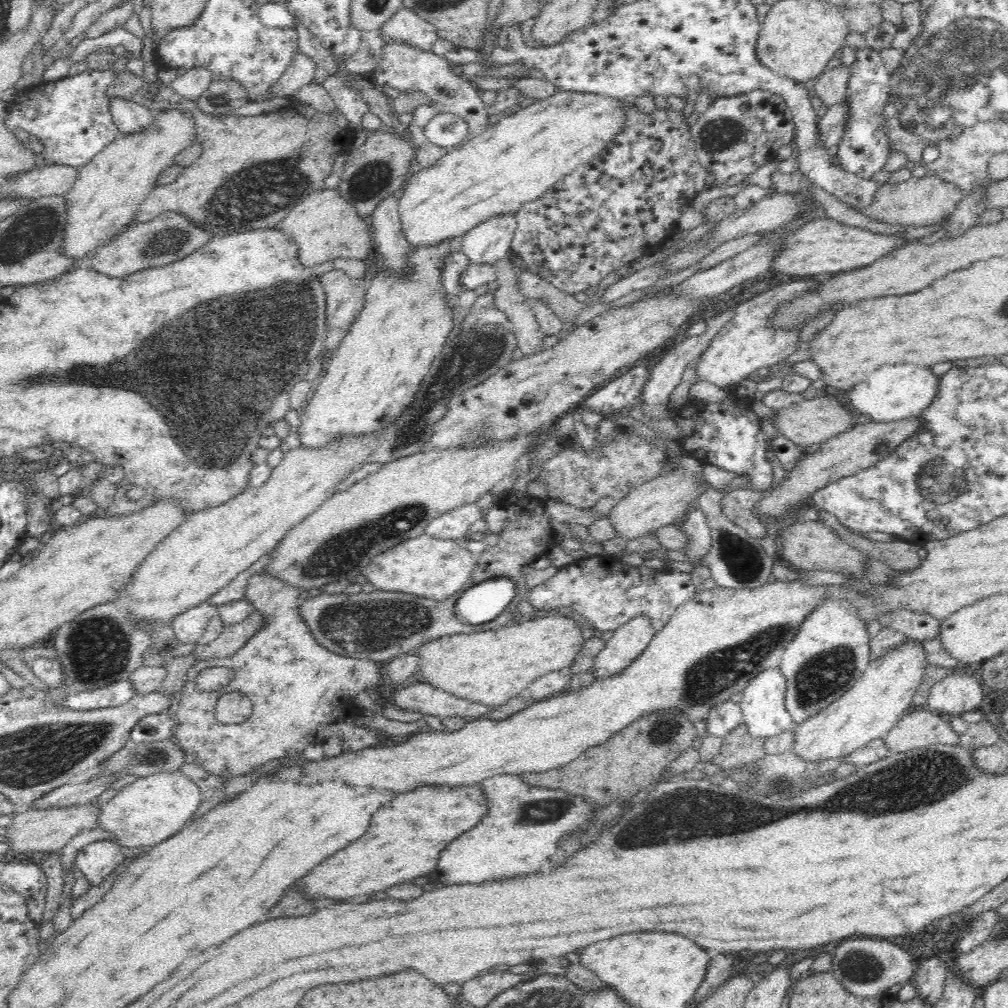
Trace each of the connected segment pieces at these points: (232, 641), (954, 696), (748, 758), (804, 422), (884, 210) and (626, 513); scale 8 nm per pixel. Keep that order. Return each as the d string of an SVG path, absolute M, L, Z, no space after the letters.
M258 611L236 625L226 625L222 635L208 645L197 645L193 657L204 660L222 660L233 656L243 648L261 629L264 629L265 619Z
M960 667L955 674L944 678L939 684L936 684L931 690L926 707L941 715L962 715L963 712L976 710L982 703L985 696L985 689L981 684L979 675L976 674L977 667Z
M741 723L722 738L720 753L710 762L721 768L722 772L734 767L754 763L767 756L764 749L765 738L753 737L748 733L748 726Z
M815 396L810 399L802 399L788 408L774 410L776 415L772 418L778 434L799 444L803 449L811 444L823 443L837 434L842 434L854 427L857 420L855 413L848 410L838 398Z
M929 173L923 178L912 177L901 184L880 184L880 188L876 190L875 202L860 213L870 219L901 224L905 227L927 226L950 217L965 196L966 194L958 185Z
M685 454L680 458L679 469L664 470L656 478L636 486L624 497L616 501L607 517L616 529L616 537L627 540L640 539L663 526L680 524L688 508L698 501L700 494L706 490L707 481L704 477L704 463L697 458Z

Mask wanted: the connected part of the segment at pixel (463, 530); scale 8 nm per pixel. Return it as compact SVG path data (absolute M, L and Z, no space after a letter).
M475 502L456 507L432 520L425 533L434 538L463 542L470 534L470 527L484 517L484 513Z

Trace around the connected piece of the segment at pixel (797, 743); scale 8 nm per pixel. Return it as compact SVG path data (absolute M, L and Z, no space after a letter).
M909 640L900 648L871 662L848 692L792 729L792 750L807 762L824 762L858 753L868 742L886 736L894 724L913 708L912 697L926 677L926 666L929 665L925 655L920 641Z

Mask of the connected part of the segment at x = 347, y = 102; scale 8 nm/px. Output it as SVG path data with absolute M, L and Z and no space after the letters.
M335 74L328 76L322 85L328 91L328 95L334 99L337 109L342 112L344 118L348 119L353 130L352 134L355 135L362 129L361 118L366 112L370 112L370 105L360 97L359 93L342 84L342 80Z

